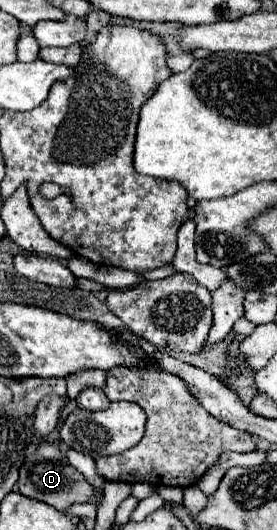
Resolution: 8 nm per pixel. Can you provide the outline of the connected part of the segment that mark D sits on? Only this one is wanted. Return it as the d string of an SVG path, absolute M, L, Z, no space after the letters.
M41 441L39 447L35 449L35 453L27 455L21 469L19 469L19 493L37 501L43 501L59 511L67 511L73 503L93 503L101 499L101 489L93 487L65 457L65 453L61 453L59 445L49 443L49 441Z

